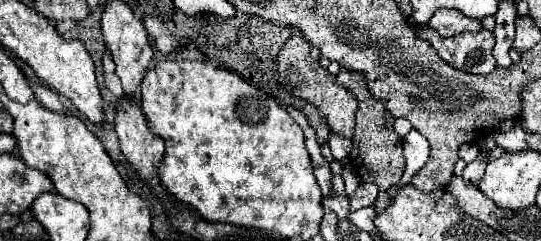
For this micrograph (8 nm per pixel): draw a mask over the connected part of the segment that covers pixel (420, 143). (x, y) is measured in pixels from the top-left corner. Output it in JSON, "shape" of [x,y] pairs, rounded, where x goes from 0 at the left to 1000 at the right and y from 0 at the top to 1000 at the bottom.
{"shape":[[[758,535],[758,552],[747,568],[747,651],[750,651],[750,710],[739,734],[739,751],[717,784],[721,826],[728,826],[736,809],[736,793],[773,718],[773,701],[787,676],[795,643],[795,602],[787,585],[787,568],[780,568],[769,535]]]}

